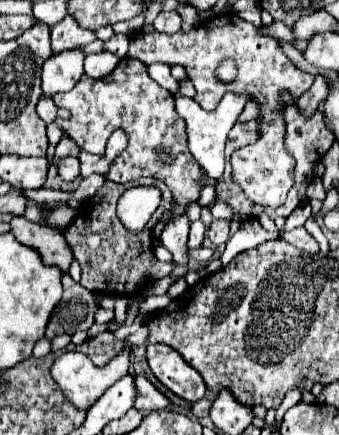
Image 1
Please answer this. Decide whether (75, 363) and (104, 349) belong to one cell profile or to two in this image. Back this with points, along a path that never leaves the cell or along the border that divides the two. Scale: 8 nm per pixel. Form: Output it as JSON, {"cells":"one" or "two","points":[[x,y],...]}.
{"cells":"two","points":[[71,351],[79,351],[82,355],[86,355],[96,367],[105,367],[116,355],[123,353],[126,341]]}

